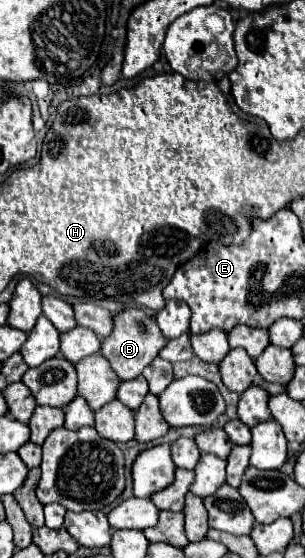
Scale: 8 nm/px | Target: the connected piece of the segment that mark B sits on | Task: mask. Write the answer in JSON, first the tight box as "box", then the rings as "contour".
{"box":[101,308,167,380],"contour":[[[125,308],[113,316],[113,332],[103,338],[101,342],[101,354],[109,360],[113,372],[121,380],[133,380],[143,372],[145,366],[149,366],[159,350],[165,346],[167,338],[157,328],[157,322],[141,308]]]}

